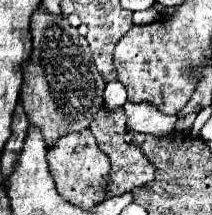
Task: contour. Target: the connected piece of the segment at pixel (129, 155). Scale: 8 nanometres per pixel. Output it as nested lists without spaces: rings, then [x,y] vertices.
[[[101,105],[95,119],[89,125],[93,137],[97,137],[97,145],[99,149],[109,157],[111,161],[111,171],[109,171],[109,183],[107,183],[107,197],[115,197],[115,195],[123,195],[127,191],[133,191],[135,187],[143,187],[145,183],[149,183],[155,177],[155,167],[149,159],[145,159],[143,151],[137,145],[125,143],[123,135],[125,135],[125,115],[123,109],[119,107],[119,111],[113,111],[111,115],[107,115],[107,109]]]

